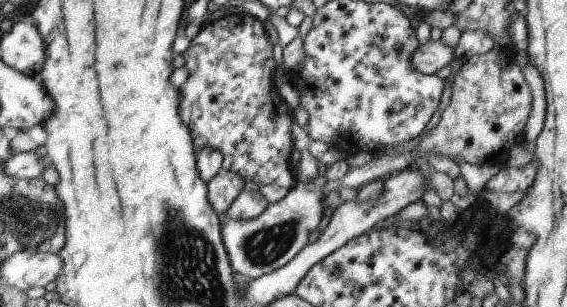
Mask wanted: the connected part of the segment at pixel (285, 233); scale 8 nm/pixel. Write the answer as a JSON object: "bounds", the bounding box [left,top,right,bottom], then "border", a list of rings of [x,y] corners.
{"bounds":[220,175,325,280],"border":[[[324,175],[312,180],[297,180],[282,199],[268,204],[254,219],[225,218],[220,235],[231,271],[253,280],[286,265],[306,245],[308,233],[318,227],[325,213],[322,194],[324,182]]]}

